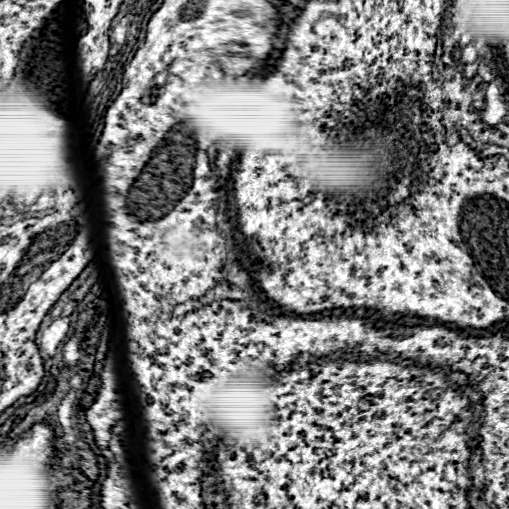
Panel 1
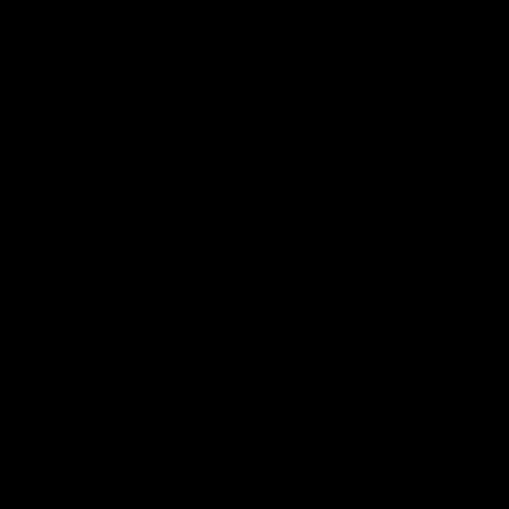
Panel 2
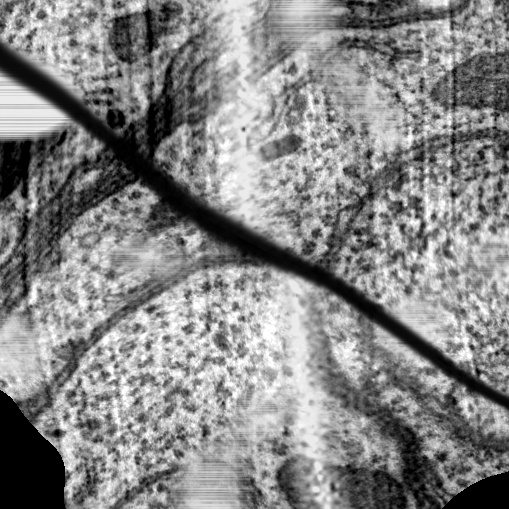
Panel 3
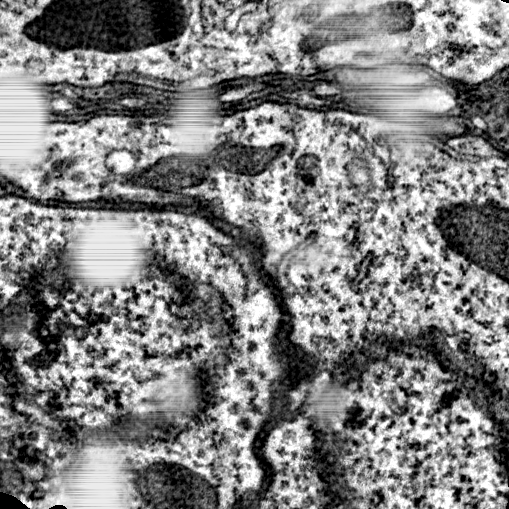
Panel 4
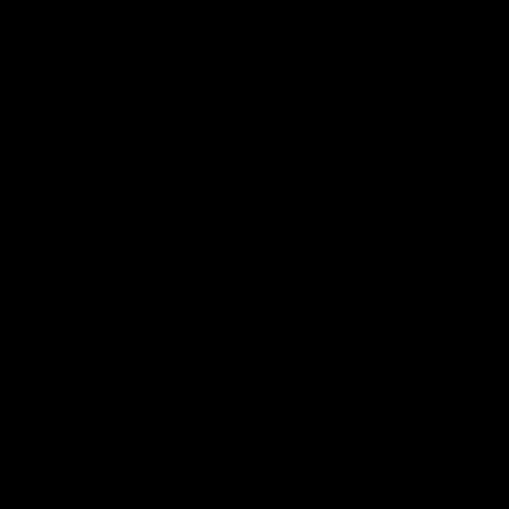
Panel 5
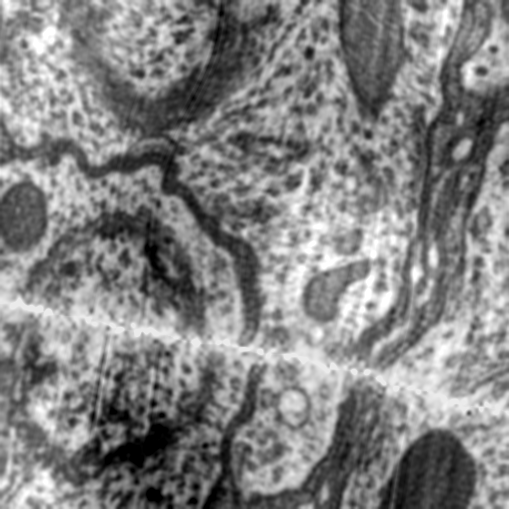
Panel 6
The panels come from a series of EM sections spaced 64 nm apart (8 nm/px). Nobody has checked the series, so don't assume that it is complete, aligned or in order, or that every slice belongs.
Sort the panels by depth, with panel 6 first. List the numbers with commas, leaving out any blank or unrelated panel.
6, 4, 1, 3

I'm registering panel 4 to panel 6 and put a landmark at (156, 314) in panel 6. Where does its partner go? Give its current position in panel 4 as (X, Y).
(165, 301)

